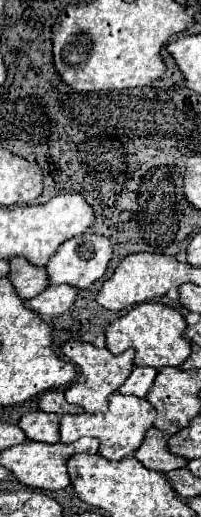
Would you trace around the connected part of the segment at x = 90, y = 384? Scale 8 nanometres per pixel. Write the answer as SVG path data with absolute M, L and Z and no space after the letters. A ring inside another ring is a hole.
M65 341L61 345L61 351L65 357L69 357L71 363L75 363L77 367L77 377L75 381L65 389L65 399L67 403L73 405L81 405L87 413L103 413L107 411L107 397L111 393L115 393L121 383L127 379L127 375L131 375L133 371L133 349L127 349L121 355L113 355L107 349L97 349L91 343L81 343L81 341Z

